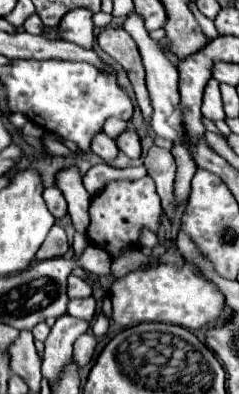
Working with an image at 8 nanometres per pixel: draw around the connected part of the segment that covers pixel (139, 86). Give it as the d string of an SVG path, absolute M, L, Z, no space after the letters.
M106 27L98 35L98 45L102 51L106 51L116 63L120 63L126 69L128 79L134 87L140 111L144 115L144 121L146 125L150 125L152 103L150 103L150 95L146 89L146 81L144 81L146 73L144 73L144 65L142 65L142 57L140 57L136 41L124 29Z

